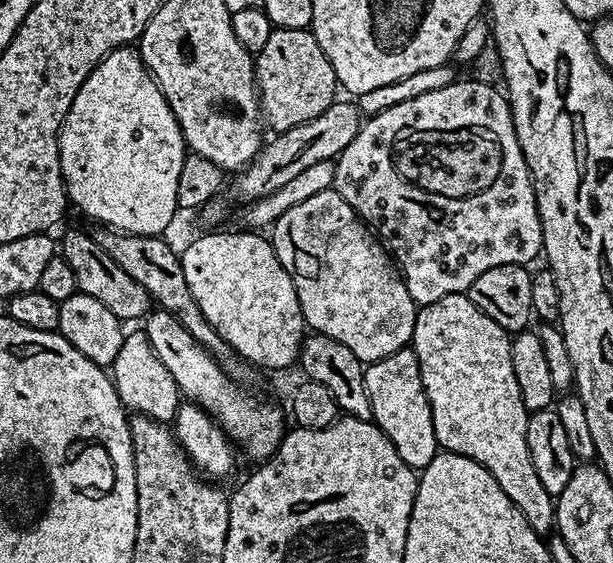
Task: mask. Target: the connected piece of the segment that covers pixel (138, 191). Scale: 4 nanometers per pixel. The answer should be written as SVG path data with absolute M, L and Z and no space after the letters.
M131 47L109 51L98 61L93 67L93 71L85 79L85 83L81 83L81 87L65 115L63 127L59 131L59 162L63 168L63 180L67 186L70 204L74 208L76 205L85 216L99 221L95 223L98 223L100 226L114 229L121 233L132 233L133 235L158 237L166 234L166 229L170 227L171 220L174 219L175 213L177 214L179 209L179 204L177 203L177 179L181 179L181 167L183 166L183 160L187 158L188 152L187 142L183 139L183 132L179 126L179 121L173 115L163 90L159 88L154 77L147 72L147 65L142 57Z

